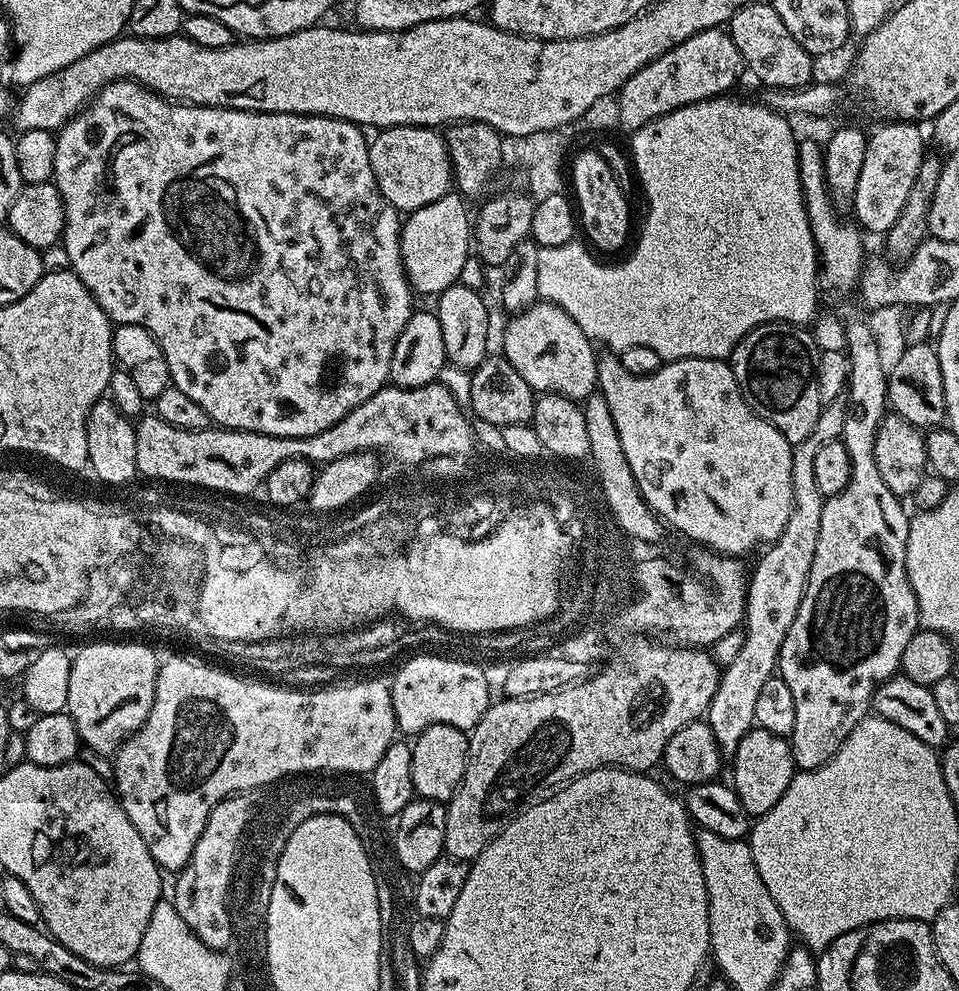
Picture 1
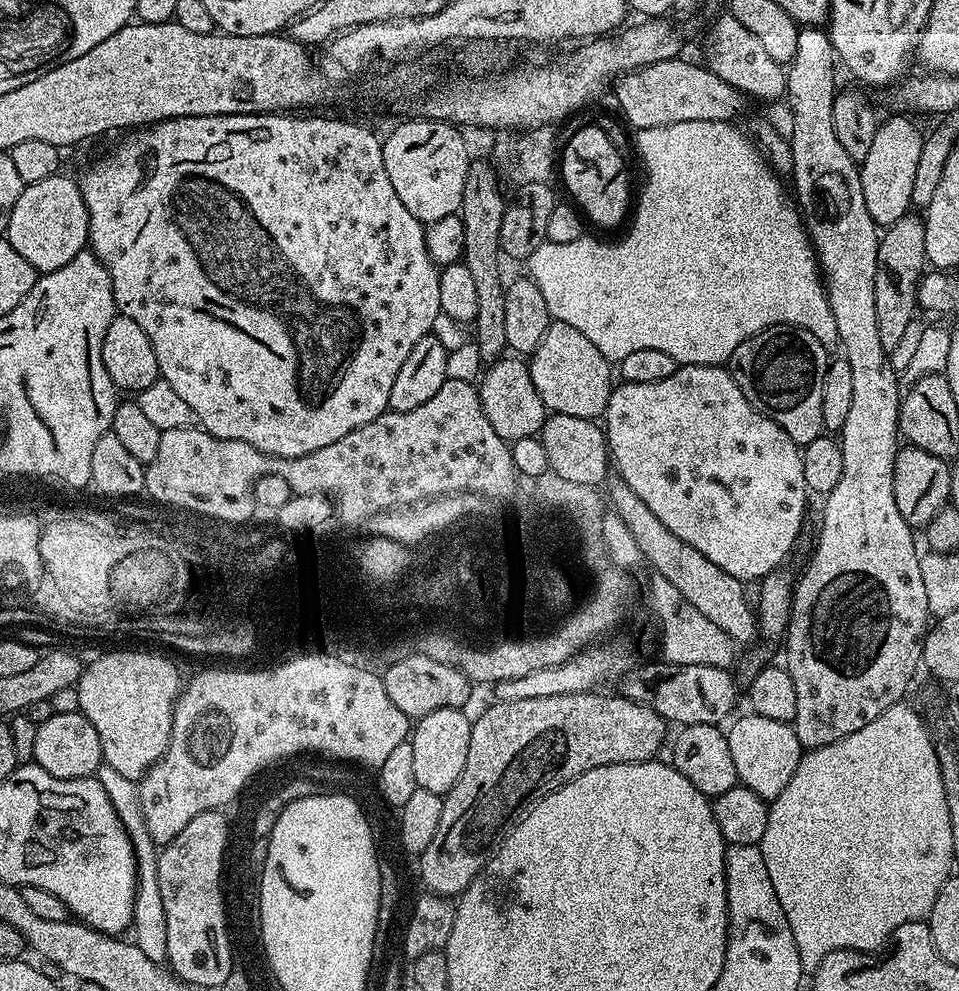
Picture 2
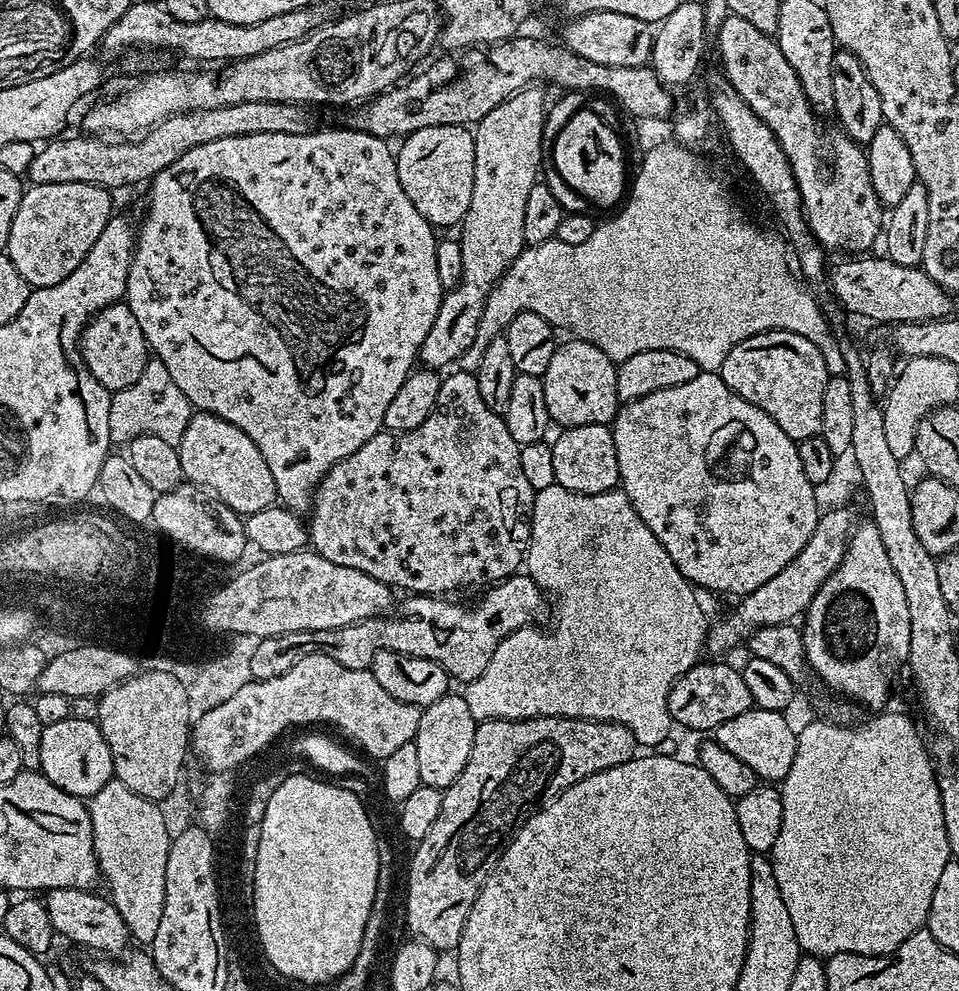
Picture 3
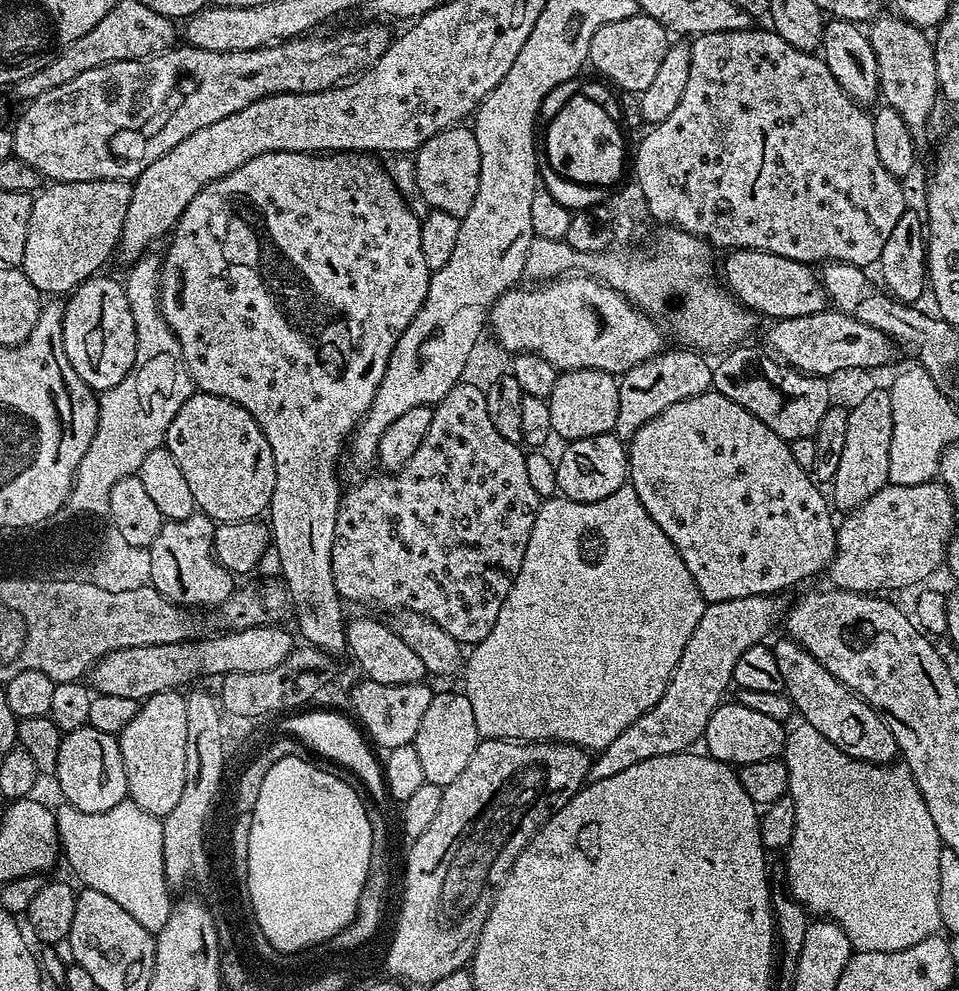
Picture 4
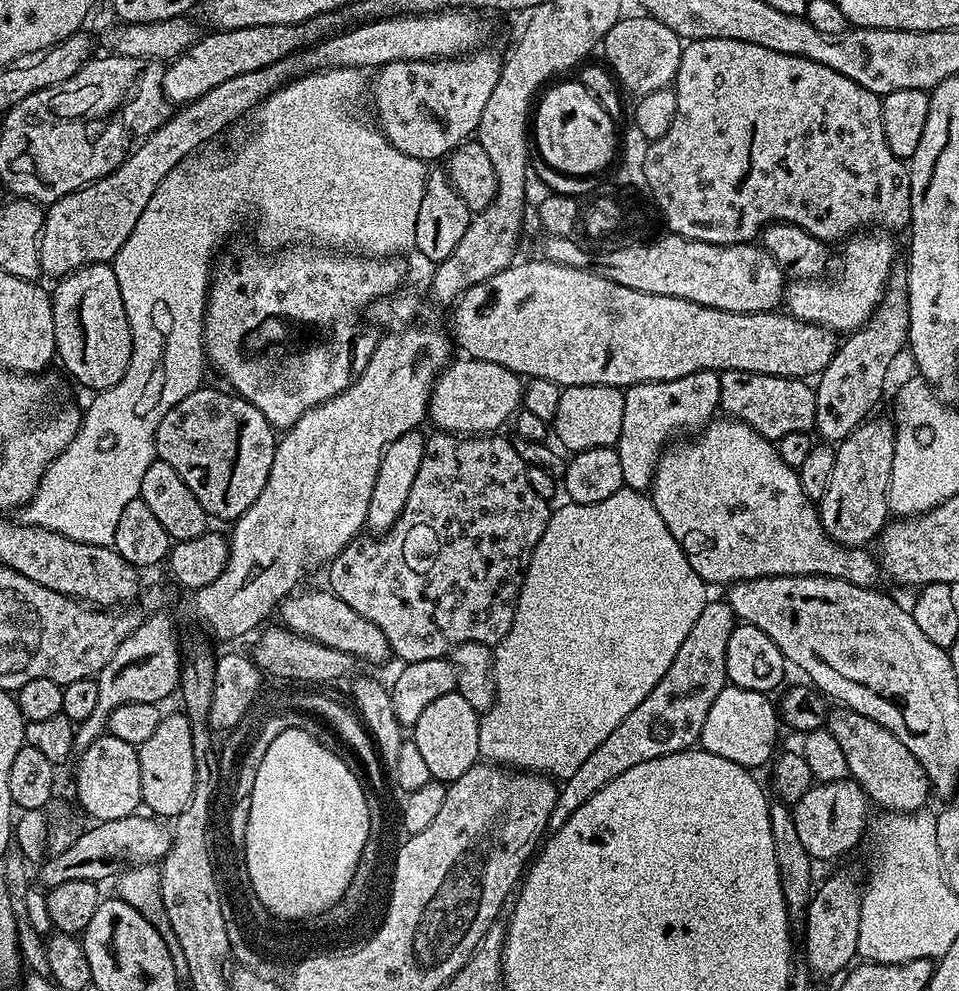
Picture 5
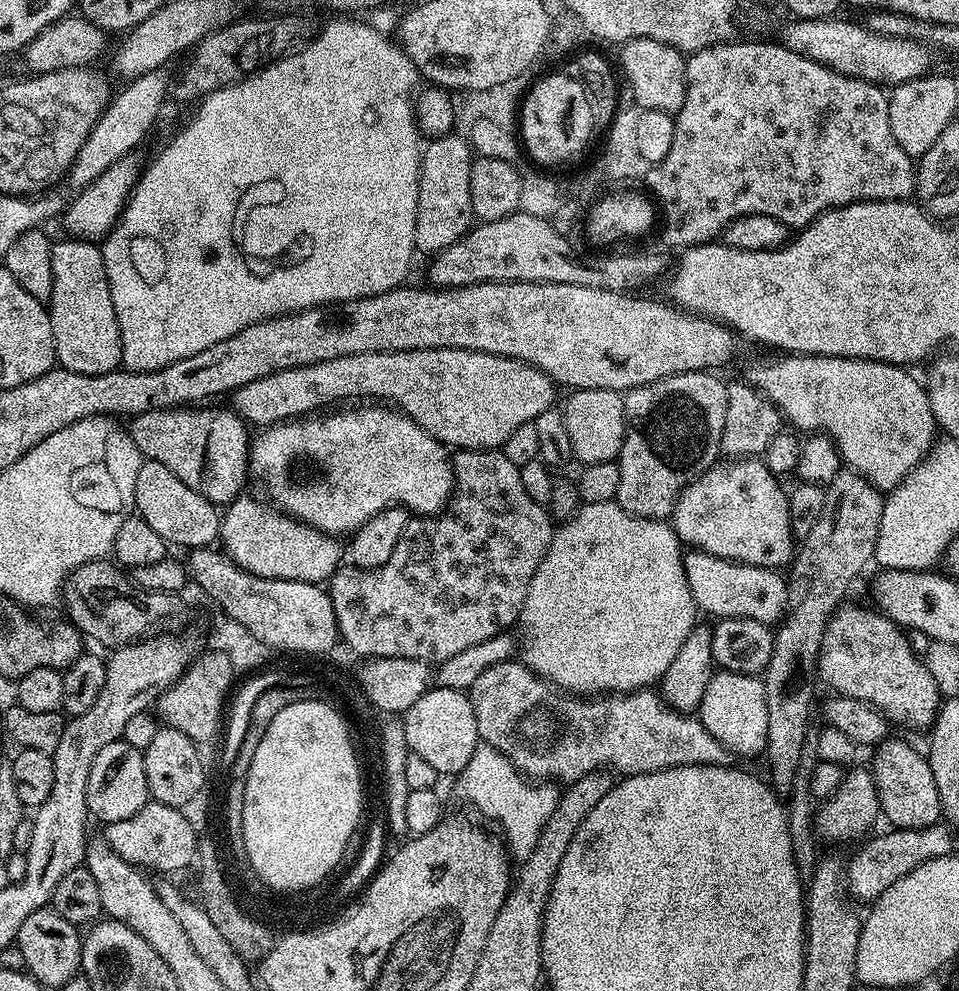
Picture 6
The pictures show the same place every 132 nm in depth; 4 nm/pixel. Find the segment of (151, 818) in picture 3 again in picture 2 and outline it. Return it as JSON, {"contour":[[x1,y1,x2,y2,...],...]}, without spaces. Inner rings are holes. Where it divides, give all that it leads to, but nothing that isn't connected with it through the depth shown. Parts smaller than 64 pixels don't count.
{"contour":[[101,763,96,769,96,779,102,782,102,790,106,790,110,802,114,802,114,810,118,810,118,818,122,818,122,826,132,837,132,847,136,850,136,901,132,915,131,935,135,944,146,954,146,958,160,962,166,956,166,926,164,925,164,911,162,910,162,890,158,890,156,877,156,858,158,845,152,841,146,830,144,815,140,809,140,790,137,781,118,774,114,766]]}

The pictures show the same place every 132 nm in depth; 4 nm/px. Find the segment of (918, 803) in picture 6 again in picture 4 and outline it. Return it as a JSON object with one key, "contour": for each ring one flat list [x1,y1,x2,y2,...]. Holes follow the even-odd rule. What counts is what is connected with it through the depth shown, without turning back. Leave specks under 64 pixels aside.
{"contour":[[783,638,771,645,778,670,782,673,784,695,792,699,793,709,803,723,814,726,822,738,834,742,838,750,850,754,850,758,871,764,890,764,897,759,898,749,890,726,883,716,870,707,856,692,851,692,810,650,802,647,797,640]]}

